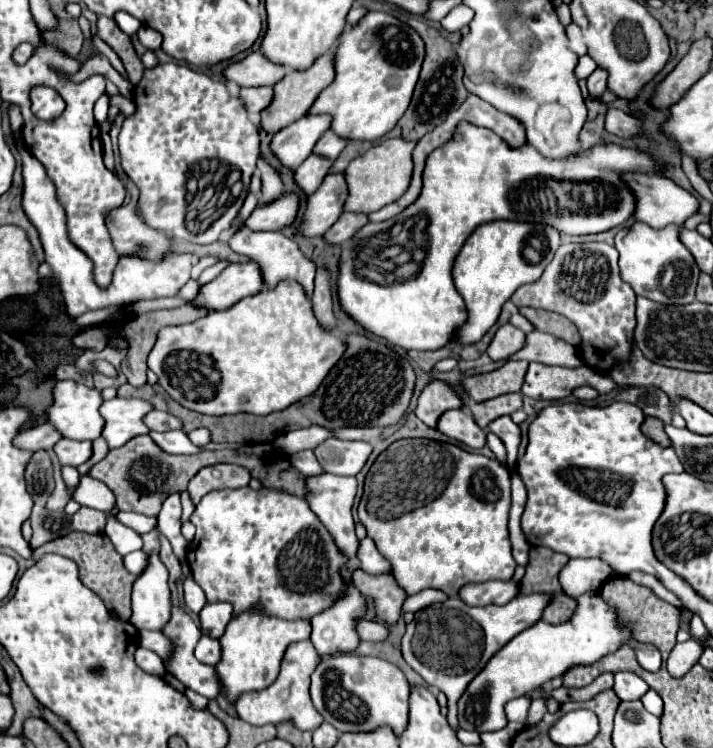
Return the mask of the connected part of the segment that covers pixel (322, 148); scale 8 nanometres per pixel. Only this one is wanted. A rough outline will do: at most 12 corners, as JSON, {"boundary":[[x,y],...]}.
{"boundary":[[330,130],[316,142],[314,154],[334,162],[346,144]]}

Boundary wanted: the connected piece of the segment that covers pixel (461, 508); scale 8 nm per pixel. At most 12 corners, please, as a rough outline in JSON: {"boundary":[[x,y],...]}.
{"boundary":[[402,438],[358,518],[408,594],[506,582],[510,472]]}

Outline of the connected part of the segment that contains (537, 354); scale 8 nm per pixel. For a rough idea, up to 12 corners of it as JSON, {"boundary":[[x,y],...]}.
{"boundary":[[526,334],[508,360],[576,368],[578,349],[552,334]]}

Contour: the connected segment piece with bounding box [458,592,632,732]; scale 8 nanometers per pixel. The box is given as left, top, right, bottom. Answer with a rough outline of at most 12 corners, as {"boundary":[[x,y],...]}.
{"boundary":[[600,592],[536,622],[458,702],[460,728],[502,730],[506,702],[632,638]]}

